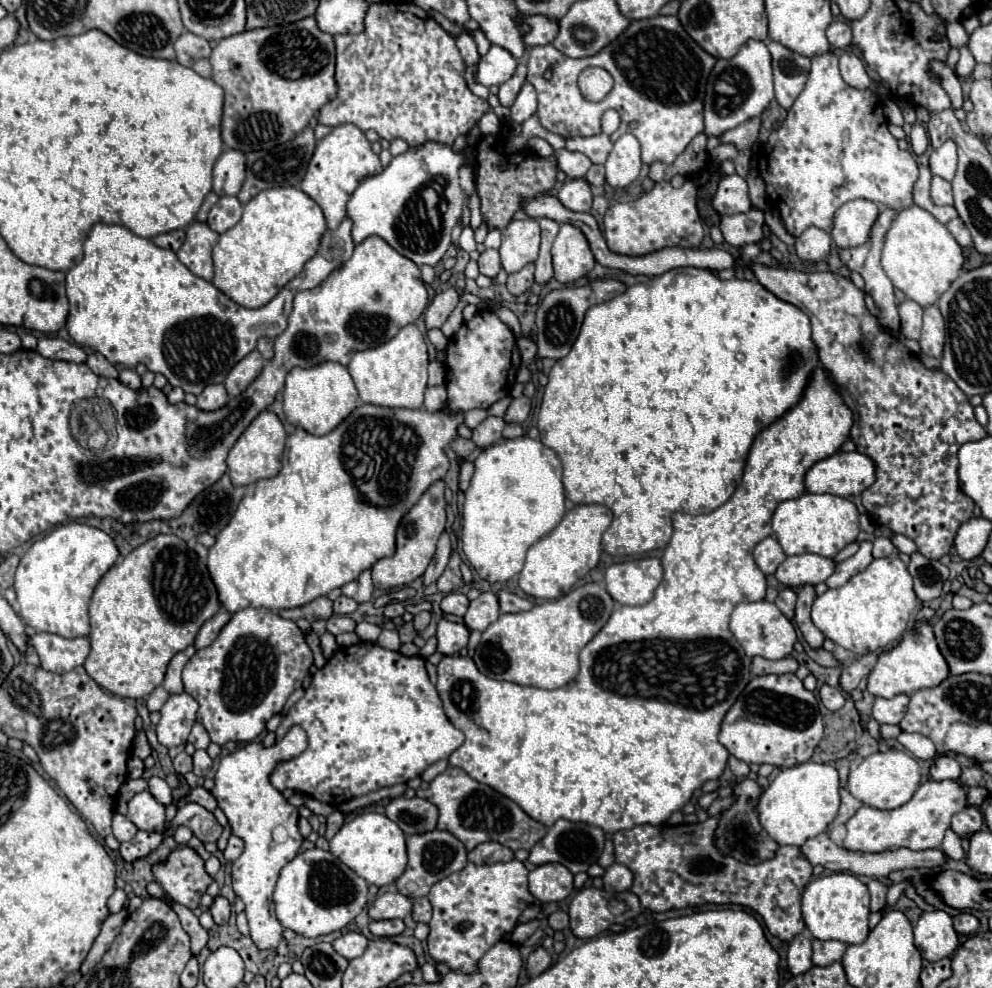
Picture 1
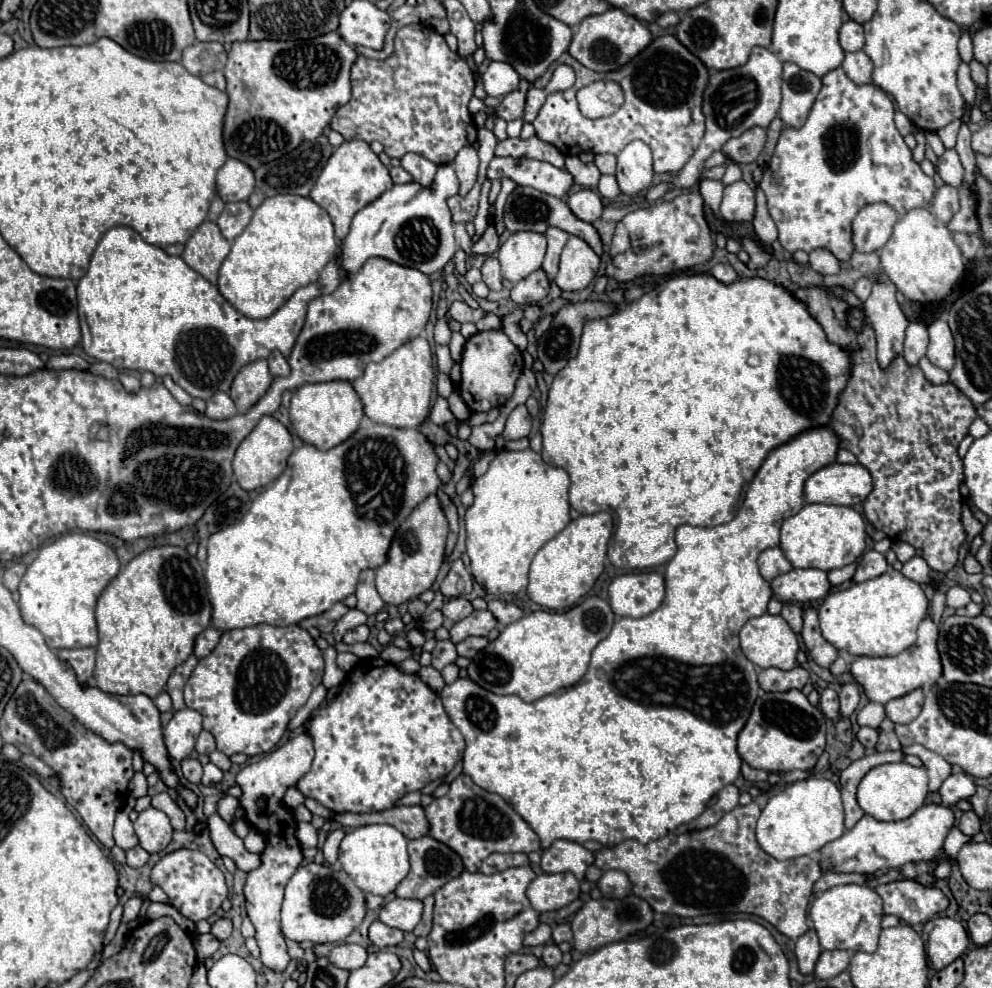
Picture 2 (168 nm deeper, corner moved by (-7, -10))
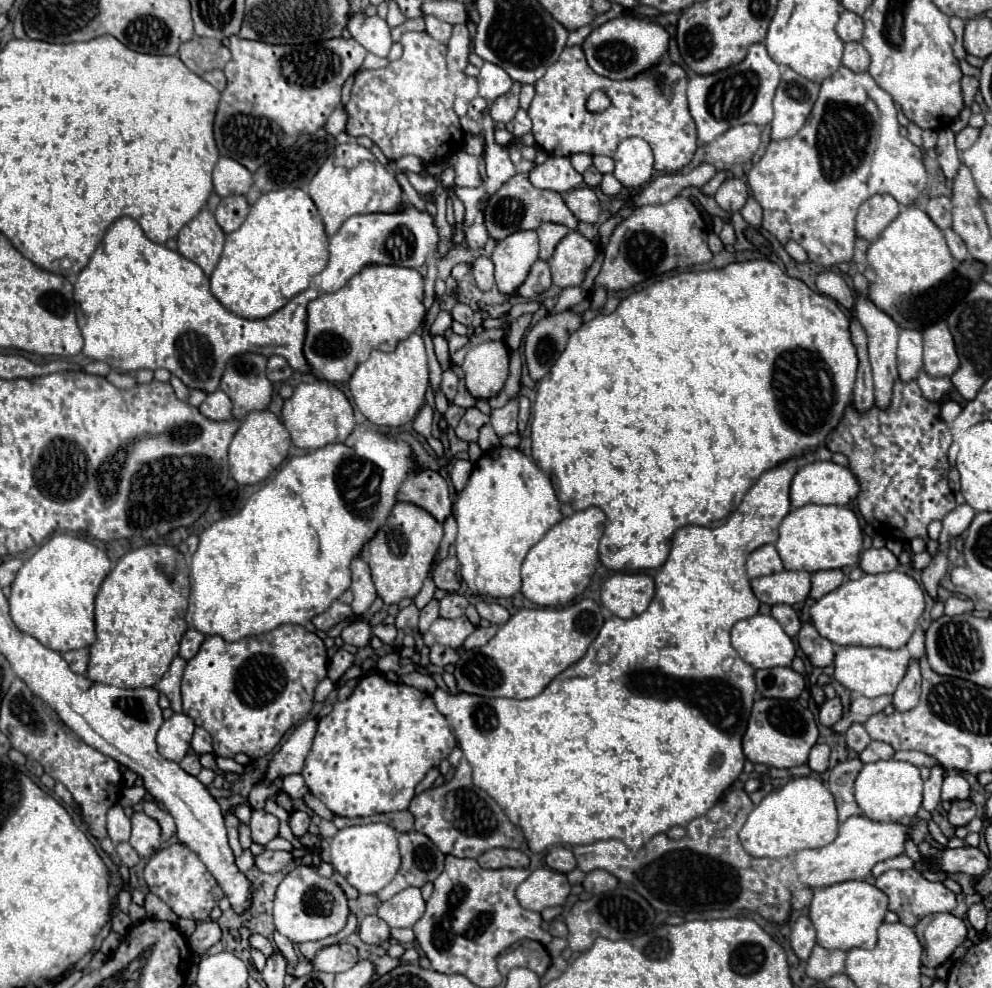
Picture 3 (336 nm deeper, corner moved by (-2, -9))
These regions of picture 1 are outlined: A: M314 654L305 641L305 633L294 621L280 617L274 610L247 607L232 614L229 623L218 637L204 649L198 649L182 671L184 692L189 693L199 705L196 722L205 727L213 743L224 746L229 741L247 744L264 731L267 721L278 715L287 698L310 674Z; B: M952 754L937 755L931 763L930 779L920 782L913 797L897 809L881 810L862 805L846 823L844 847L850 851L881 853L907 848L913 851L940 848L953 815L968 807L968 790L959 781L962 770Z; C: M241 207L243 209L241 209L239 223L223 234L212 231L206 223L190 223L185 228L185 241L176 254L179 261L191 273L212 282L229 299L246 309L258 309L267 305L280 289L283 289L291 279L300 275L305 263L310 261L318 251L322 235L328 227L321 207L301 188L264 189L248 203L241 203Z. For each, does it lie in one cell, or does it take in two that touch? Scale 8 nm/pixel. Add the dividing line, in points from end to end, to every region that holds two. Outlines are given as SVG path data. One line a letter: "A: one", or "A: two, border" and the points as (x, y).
A: one
B: two, border (930, 779), (942, 780), (948, 778), (958, 780)
C: two, border (220, 234), (211, 251), (213, 263), (212, 281)

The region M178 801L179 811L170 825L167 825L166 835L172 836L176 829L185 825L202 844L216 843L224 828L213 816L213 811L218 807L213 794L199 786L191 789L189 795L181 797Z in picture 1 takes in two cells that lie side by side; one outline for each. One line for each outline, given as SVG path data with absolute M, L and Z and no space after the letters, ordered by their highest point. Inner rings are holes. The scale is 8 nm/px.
M195 787L191 789L191 793L189 795L185 795L185 797L181 797L177 803L177 807L181 808L187 803L198 803L201 807L208 809L211 813L217 809L218 804L210 791L204 787Z
M187 803L178 810L170 825L167 825L166 835L172 836L176 829L185 825L202 844L216 843L220 839L224 828L208 809L198 803Z

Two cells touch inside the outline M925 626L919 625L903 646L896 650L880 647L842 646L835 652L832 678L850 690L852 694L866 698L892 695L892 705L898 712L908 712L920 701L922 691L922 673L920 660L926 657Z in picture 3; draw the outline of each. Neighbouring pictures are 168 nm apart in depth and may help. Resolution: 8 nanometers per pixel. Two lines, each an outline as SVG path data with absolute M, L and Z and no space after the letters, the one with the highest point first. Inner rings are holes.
M919 625L907 644L896 650L866 646L838 647L833 661L835 671L832 678L850 690L852 694L865 696L866 698L893 695L897 685L903 680L910 662L920 661L926 657L925 637L925 626Z
M914 660L910 662L906 674L897 685L892 695L892 705L898 712L908 712L915 708L920 701L922 691L922 673L920 669L920 661Z

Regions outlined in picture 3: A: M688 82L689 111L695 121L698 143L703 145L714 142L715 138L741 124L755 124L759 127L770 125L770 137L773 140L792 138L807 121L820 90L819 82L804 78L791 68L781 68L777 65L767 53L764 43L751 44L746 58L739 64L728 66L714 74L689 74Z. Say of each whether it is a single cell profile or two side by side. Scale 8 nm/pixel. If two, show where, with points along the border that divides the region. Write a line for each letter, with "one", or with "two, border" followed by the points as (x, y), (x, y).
A: two, border (781, 68), (779, 81), (771, 103), (773, 114), (769, 122), (770, 124)

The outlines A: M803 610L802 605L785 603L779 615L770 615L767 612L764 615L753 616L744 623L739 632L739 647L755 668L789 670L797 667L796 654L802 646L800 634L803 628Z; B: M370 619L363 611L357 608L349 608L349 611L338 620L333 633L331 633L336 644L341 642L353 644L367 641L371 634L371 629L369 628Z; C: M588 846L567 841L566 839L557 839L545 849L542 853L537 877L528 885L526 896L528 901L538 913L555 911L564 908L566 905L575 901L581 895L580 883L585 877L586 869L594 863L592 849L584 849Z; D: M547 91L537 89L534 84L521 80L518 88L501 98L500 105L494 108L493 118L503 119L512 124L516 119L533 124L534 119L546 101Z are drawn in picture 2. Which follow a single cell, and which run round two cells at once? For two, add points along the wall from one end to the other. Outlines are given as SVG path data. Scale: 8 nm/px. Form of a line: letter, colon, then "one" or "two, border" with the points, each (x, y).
A: two, border (779, 614), (791, 629), (799, 635)
B: two, border (368, 623), (359, 624), (349, 630), (342, 637), (343, 641)
C: two, border (540, 871), (552, 873), (571, 872), (580, 880)
D: two, border (531, 84), (526, 91), (523, 119)

